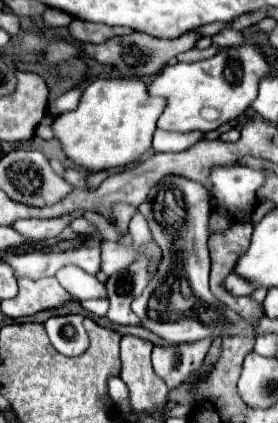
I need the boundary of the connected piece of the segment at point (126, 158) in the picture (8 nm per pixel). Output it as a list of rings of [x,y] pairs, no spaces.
[[[95,79],[93,83],[89,83],[85,87],[79,107],[55,117],[51,129],[67,159],[71,159],[83,171],[99,173],[105,169],[129,165],[129,163],[137,161],[151,147],[155,123],[157,123],[163,107],[165,107],[165,101],[159,97],[157,99],[149,97],[147,87],[141,79]]]

